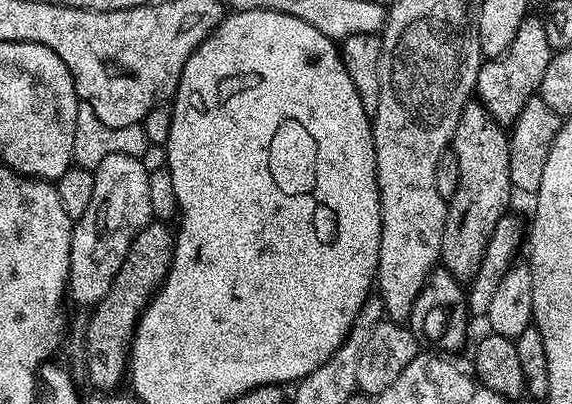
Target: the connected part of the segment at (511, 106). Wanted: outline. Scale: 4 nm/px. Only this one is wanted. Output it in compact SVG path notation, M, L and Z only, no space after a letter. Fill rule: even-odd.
M529 16L521 20L517 27L517 36L513 36L513 44L499 58L489 58L479 67L475 94L477 101L493 116L500 126L510 127L521 116L521 108L529 99L539 93L541 76L545 76L545 68L549 68L552 50L545 37L545 24L542 17Z

